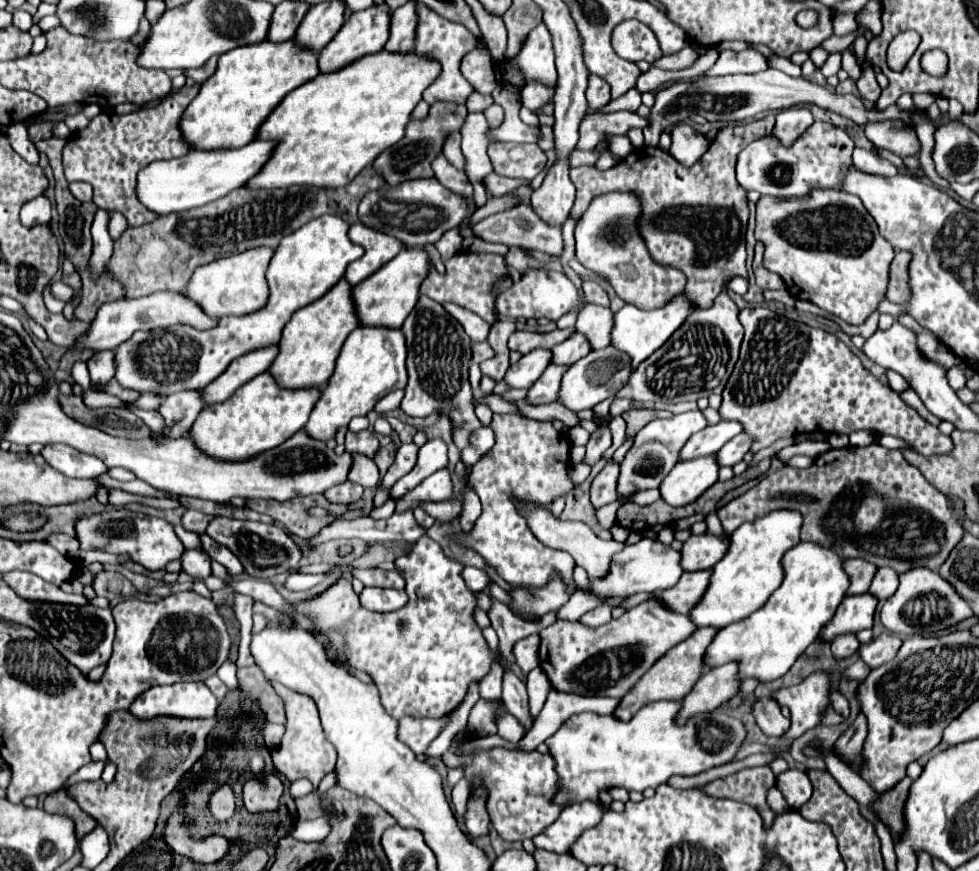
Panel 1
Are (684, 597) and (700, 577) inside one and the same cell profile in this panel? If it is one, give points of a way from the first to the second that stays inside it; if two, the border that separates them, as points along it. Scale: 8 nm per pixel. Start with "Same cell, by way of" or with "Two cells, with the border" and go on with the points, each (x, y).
Same cell, by way of (687, 595)

